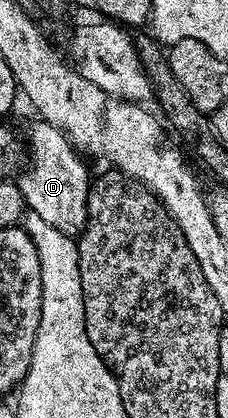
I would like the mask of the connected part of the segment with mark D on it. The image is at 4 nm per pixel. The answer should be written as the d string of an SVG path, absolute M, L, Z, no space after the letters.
M33 122L28 130L28 138L26 134L26 158L32 161L32 167L18 178L25 207L29 211L33 210L43 225L58 228L58 232L63 234L79 235L88 219L90 173L84 167L85 159L61 130L49 122Z

